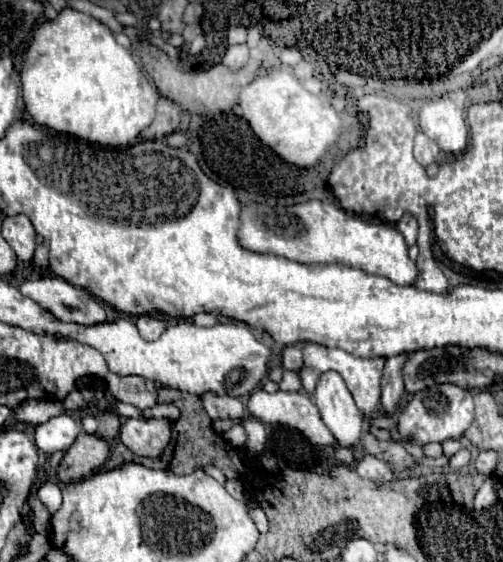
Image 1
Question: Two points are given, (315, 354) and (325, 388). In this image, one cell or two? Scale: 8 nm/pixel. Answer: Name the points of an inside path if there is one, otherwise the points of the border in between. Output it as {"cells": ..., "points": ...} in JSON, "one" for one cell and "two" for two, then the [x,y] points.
{"cells":"two","points":[[312,395],[322,373],[331,370],[337,371],[344,378],[364,418]]}

